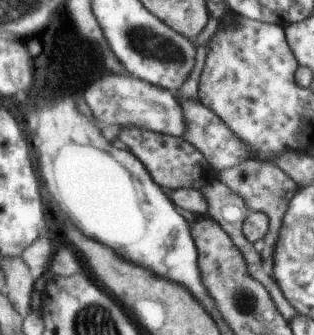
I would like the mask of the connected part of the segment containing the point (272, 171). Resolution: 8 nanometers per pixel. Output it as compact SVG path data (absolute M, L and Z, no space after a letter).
M248 159L240 164L219 170L219 173L216 174L216 180L225 184L232 192L238 193L247 204L248 210L262 211L267 216L268 230L266 236L264 236L265 247L261 249L259 254L270 266L274 254L273 244L275 236L279 231L288 201L293 197L298 186L278 167L264 161L257 161L256 159Z

